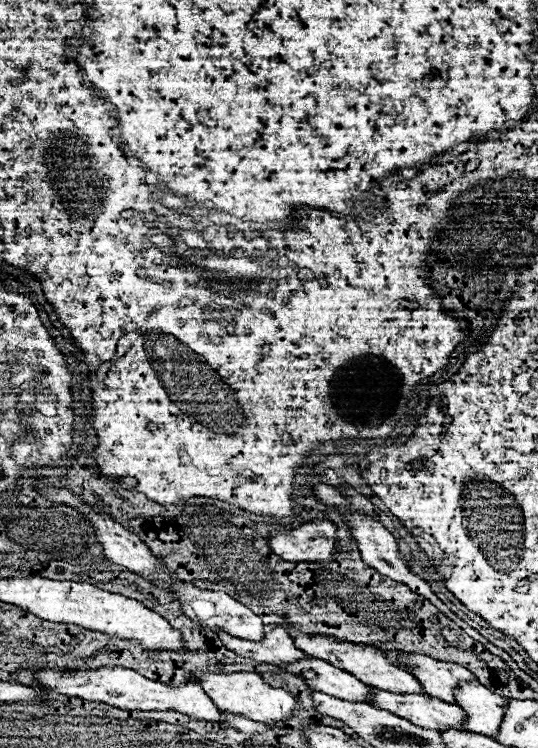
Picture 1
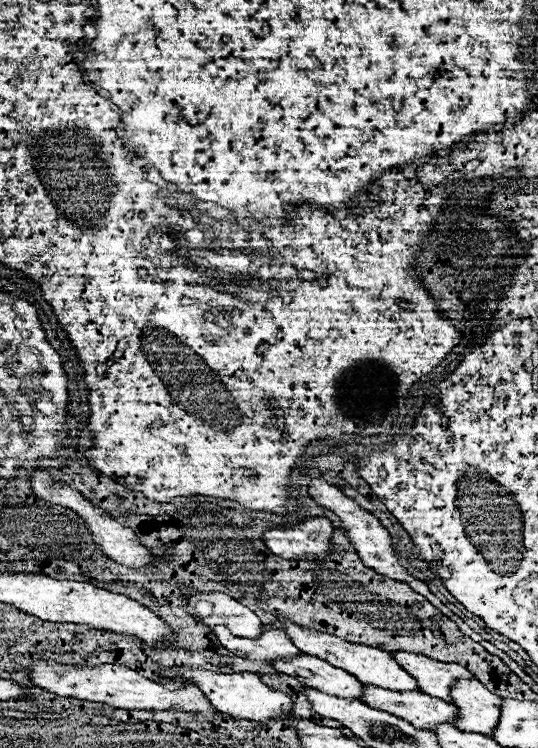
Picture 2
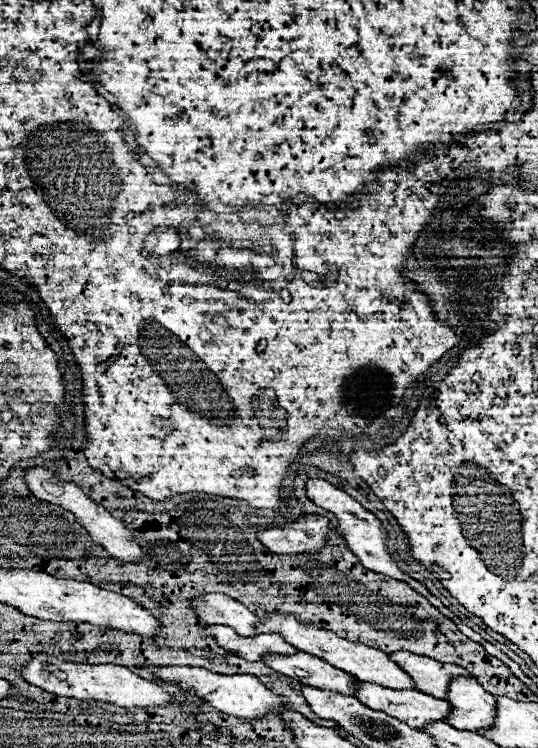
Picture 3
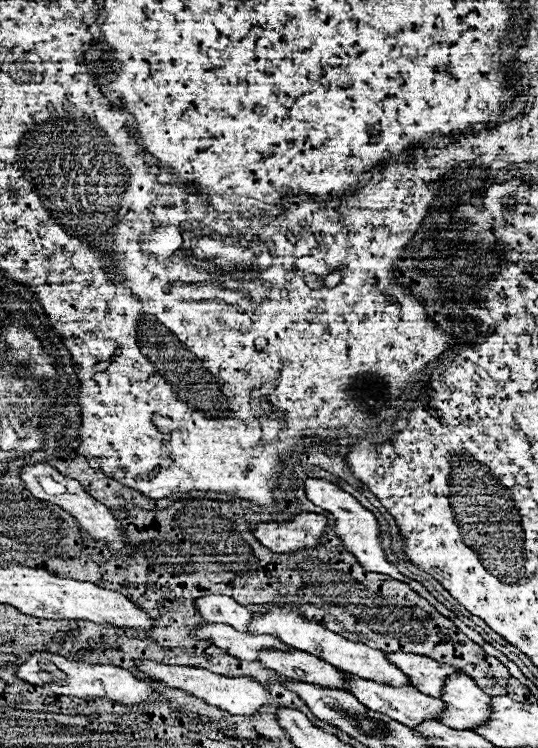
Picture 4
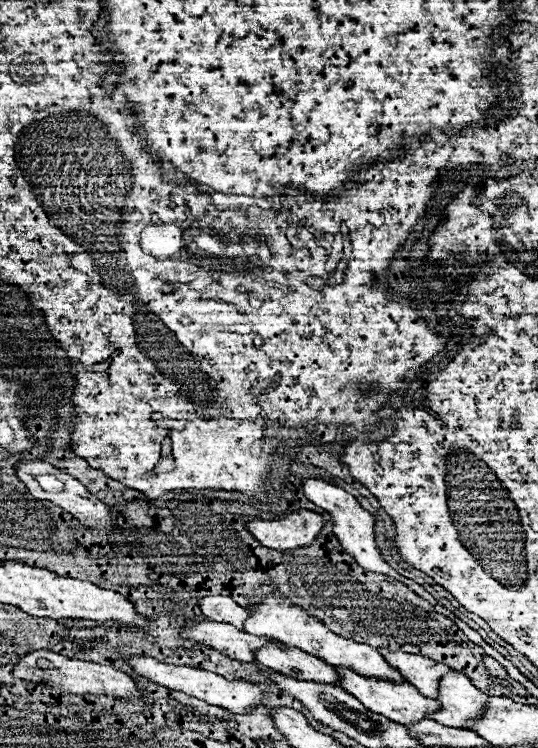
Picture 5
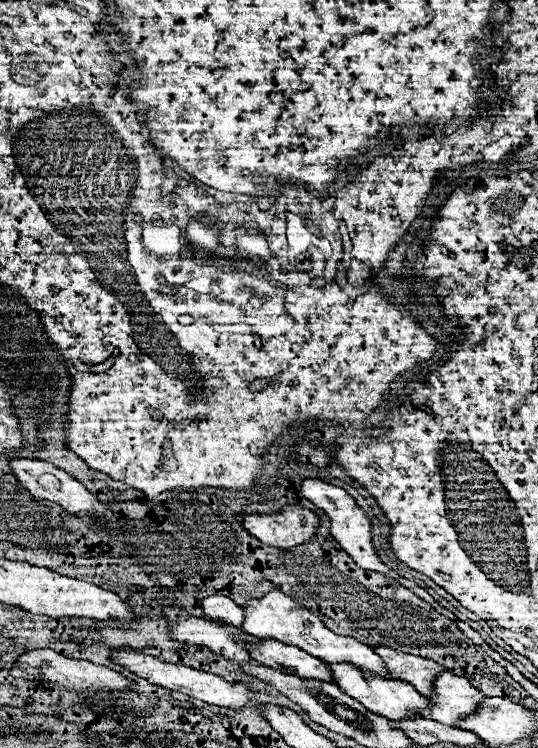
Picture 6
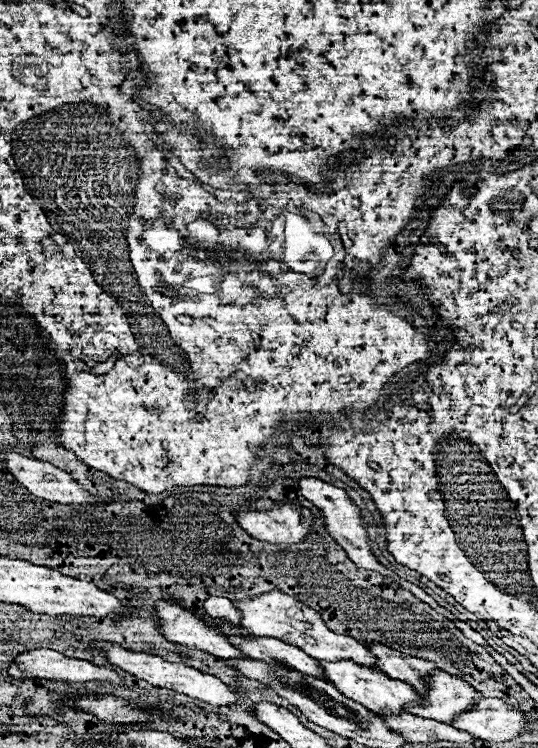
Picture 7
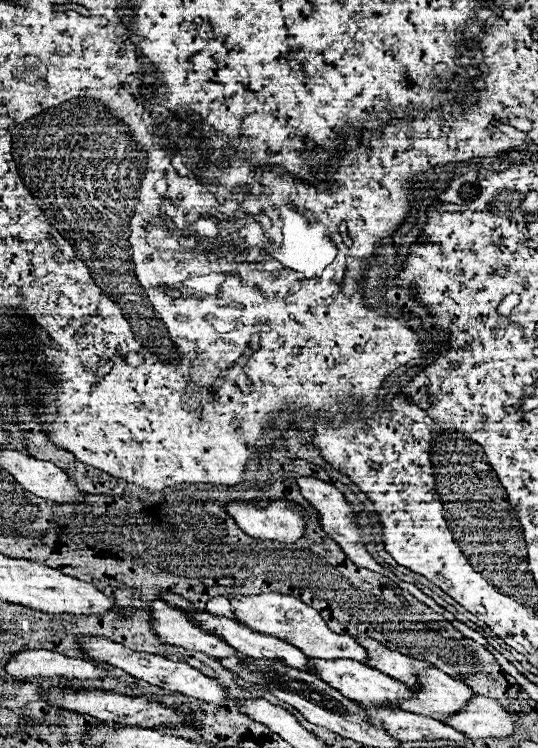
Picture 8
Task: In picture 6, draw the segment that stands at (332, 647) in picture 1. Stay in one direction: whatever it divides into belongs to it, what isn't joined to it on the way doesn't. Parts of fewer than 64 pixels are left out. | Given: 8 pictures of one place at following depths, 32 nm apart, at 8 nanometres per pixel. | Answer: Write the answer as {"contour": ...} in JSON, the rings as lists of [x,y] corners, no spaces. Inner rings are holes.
{"contour":[[[270,592],[264,598],[246,604],[244,606],[246,618],[244,618],[242,630],[248,634],[254,634],[258,638],[274,638],[288,646],[296,646],[296,648],[304,650],[306,654],[312,654],[314,658],[320,658],[324,662],[336,662],[336,664],[346,662],[368,674],[376,674],[382,678],[394,678],[388,672],[384,660],[374,652],[372,646],[362,644],[354,638],[346,638],[346,636],[338,636],[338,634],[330,632],[316,614],[312,614],[308,608],[296,604],[292,598],[280,598],[280,594],[282,592]]]}

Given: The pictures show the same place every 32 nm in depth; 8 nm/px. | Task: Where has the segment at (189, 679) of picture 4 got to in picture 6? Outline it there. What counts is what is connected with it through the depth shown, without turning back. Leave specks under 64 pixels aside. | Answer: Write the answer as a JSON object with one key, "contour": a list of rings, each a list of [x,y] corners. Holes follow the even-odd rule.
{"contour":[[[114,652],[112,656],[114,662],[122,664],[124,668],[128,668],[130,672],[134,672],[140,678],[146,678],[150,684],[168,688],[168,690],[176,690],[182,694],[188,694],[192,698],[198,698],[202,702],[208,702],[212,706],[220,706],[220,708],[230,708],[230,710],[242,710],[244,706],[254,704],[254,696],[256,696],[256,688],[250,688],[248,684],[242,682],[226,682],[220,676],[212,674],[212,672],[204,672],[204,670],[196,670],[190,666],[182,666],[182,664],[168,664],[168,662],[160,662],[154,656],[146,656],[146,654],[128,654],[128,652]]]}

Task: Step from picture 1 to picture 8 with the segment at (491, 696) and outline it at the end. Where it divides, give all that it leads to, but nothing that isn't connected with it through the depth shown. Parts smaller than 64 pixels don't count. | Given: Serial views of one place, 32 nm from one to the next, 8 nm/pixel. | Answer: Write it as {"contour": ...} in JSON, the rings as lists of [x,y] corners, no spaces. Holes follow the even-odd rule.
{"contour":[[[428,668],[420,674],[420,690],[414,690],[414,698],[402,702],[400,708],[412,714],[444,720],[460,712],[474,696],[472,688],[464,682],[454,680],[438,668]]]}

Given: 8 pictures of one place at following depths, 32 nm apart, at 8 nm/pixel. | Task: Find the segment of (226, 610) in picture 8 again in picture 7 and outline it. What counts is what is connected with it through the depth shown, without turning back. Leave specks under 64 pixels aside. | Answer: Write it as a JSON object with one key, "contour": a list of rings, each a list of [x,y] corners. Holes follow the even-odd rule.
{"contour":[[[210,596],[208,600],[204,600],[204,614],[212,618],[224,618],[230,624],[240,626],[240,610],[232,604],[232,600],[224,596]]]}

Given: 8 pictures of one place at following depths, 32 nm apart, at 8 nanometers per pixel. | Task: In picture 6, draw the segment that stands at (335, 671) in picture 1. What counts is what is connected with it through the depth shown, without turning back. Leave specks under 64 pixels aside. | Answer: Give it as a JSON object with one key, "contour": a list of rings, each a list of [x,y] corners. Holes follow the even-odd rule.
{"contour":[[[264,640],[260,646],[248,646],[252,658],[264,666],[296,674],[298,678],[312,678],[320,682],[334,682],[332,670],[318,658],[304,654],[296,646],[284,646],[276,640]]]}

